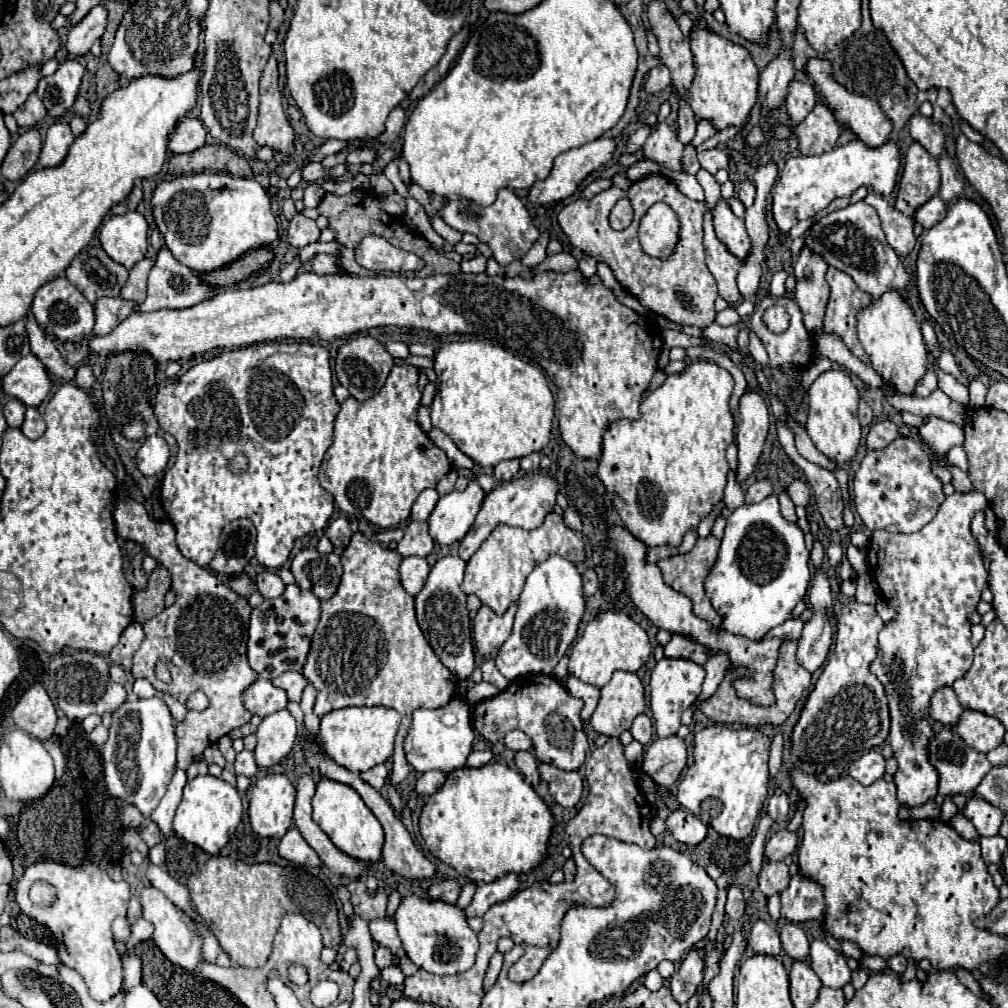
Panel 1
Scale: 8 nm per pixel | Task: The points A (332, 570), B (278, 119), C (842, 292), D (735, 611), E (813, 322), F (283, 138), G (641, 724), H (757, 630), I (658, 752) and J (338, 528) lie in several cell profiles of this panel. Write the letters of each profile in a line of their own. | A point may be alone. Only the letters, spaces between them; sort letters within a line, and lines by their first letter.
A
B F
C
D H
E
G
I
J

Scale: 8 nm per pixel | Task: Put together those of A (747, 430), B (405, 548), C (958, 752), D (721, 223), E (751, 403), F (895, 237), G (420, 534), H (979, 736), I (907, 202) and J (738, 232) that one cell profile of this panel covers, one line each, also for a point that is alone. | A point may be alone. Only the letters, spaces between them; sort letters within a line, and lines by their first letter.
A E
B G
C
D J
F
H
I

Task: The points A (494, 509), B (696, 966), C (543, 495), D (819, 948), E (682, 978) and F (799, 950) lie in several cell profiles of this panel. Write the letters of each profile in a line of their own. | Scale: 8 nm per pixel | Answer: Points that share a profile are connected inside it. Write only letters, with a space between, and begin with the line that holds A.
A C
B E
D
F

